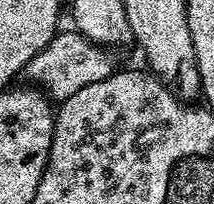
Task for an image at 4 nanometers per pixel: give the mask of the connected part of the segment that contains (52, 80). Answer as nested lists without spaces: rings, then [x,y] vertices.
[[[74,29],[68,31],[60,30],[49,45],[33,57],[25,68],[25,75],[28,75],[32,84],[38,85],[52,100],[62,101],[73,97],[73,93],[78,93],[80,89],[85,89],[85,85],[93,85],[97,81],[105,81],[105,77],[114,75],[117,64],[110,50],[99,46],[91,39]]]

